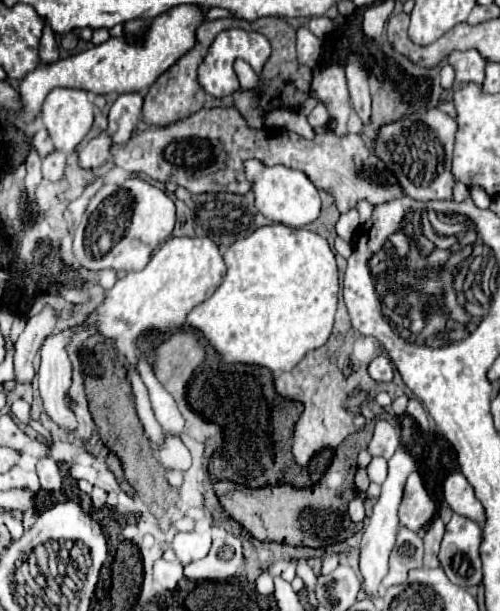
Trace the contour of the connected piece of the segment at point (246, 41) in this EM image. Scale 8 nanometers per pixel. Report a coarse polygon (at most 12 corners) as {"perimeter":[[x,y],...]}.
{"perimeter":[[225,29],[197,69],[205,93],[239,91],[235,59],[259,73],[271,55],[261,33]]}

